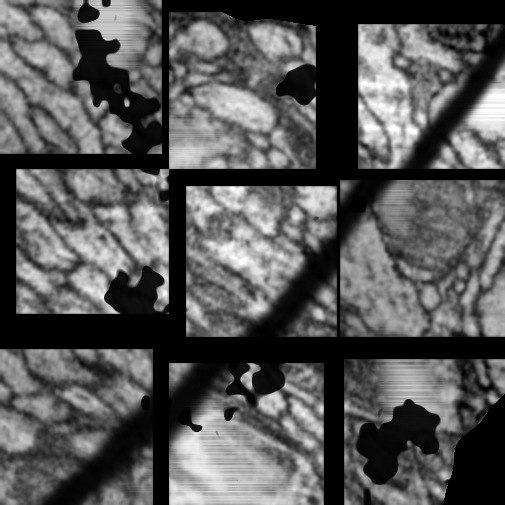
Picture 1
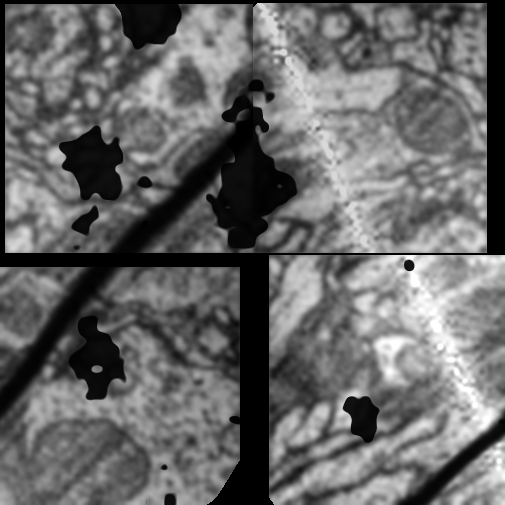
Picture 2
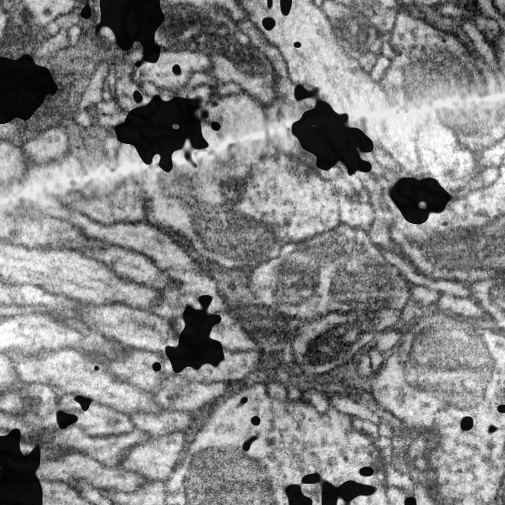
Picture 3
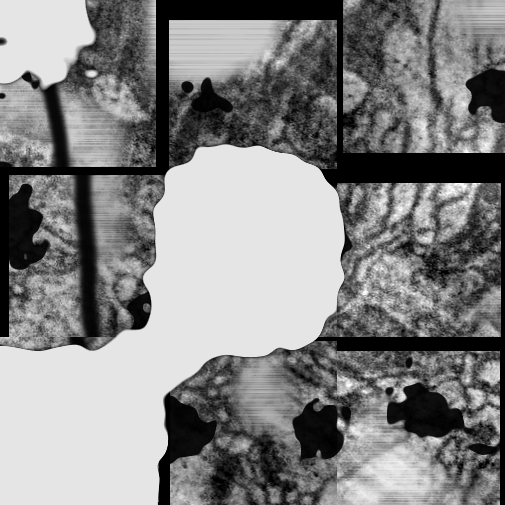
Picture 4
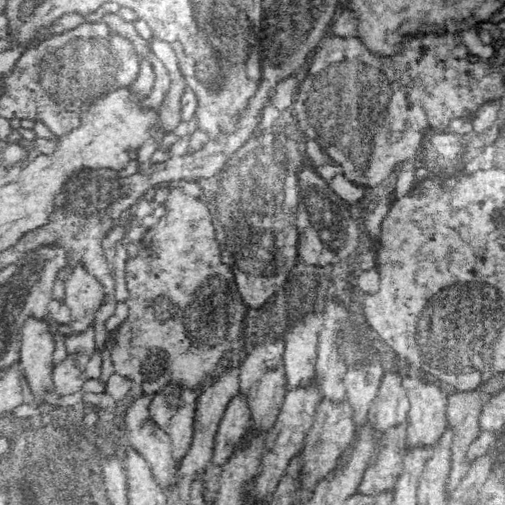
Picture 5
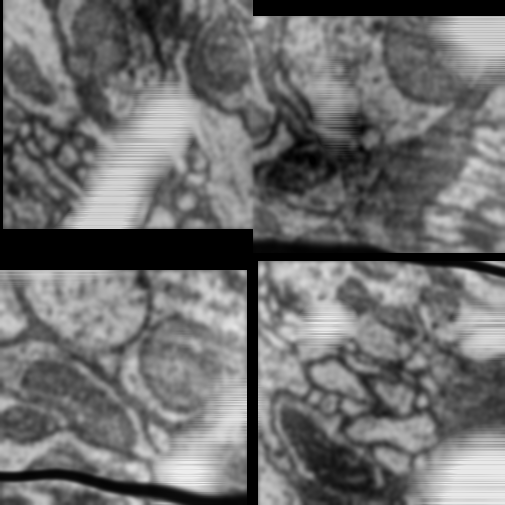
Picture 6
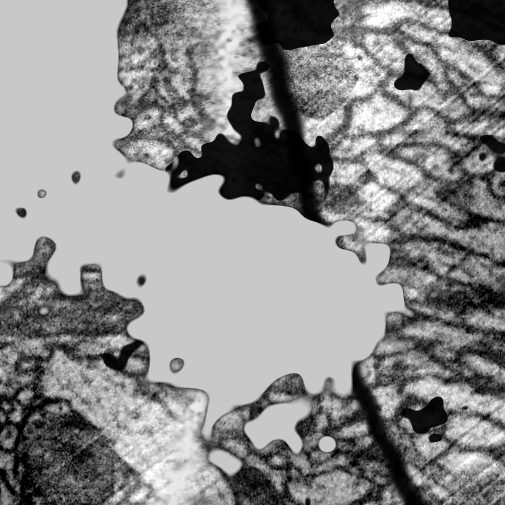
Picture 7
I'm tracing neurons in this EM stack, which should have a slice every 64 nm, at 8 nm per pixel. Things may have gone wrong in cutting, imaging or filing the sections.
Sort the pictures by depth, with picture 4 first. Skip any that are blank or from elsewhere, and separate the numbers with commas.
4, 2, 6, 5, 3, 7, 1

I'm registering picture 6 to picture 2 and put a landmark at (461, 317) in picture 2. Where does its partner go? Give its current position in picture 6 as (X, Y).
(386, 265)

